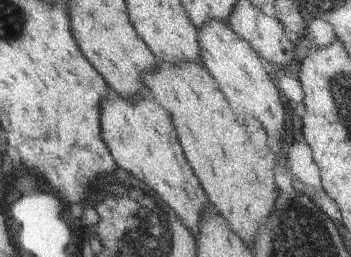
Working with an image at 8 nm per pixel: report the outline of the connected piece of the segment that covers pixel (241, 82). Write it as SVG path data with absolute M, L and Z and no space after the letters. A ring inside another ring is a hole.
M218 20L209 22L199 30L198 41L203 54L203 64L211 72L211 76L219 80L219 88L227 92L227 100L231 100L231 108L235 108L235 112L239 112L241 118L249 114L255 116L263 124L263 128L271 132L271 136L281 136L283 118L285 118L281 94L275 88L271 76L263 70L263 62L257 56L255 49L251 48L251 45L229 24Z

